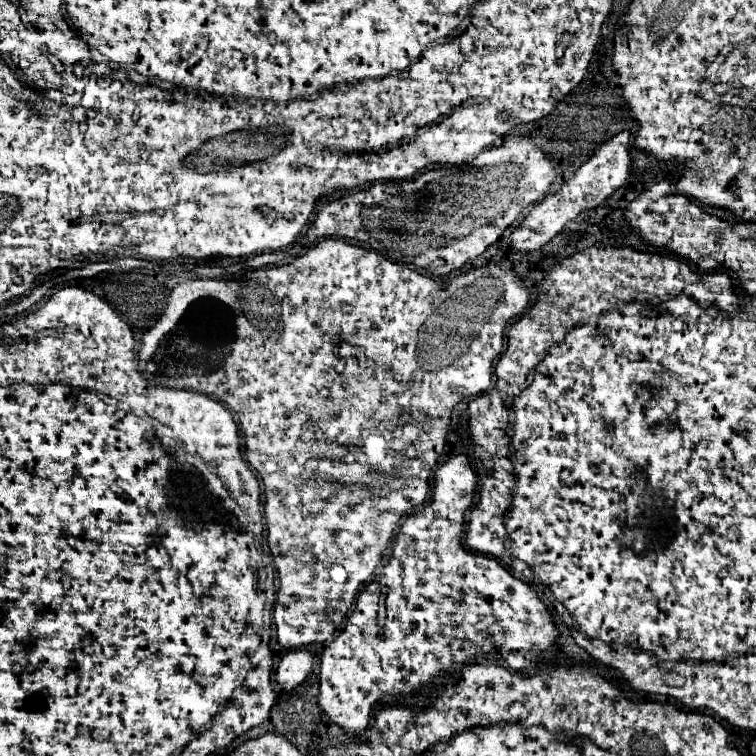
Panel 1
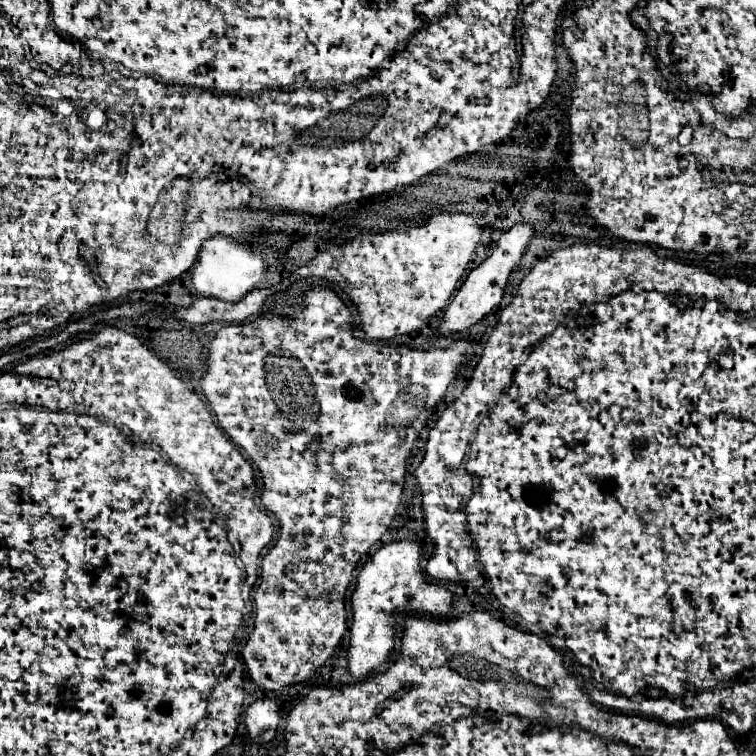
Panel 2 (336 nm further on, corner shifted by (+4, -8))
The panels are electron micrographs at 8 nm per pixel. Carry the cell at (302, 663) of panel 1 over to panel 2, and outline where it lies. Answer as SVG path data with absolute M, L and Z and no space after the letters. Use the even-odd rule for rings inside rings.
M261 697L261 699L253 701L247 707L245 725L247 725L251 739L271 741L275 737L277 725L279 725L279 707L277 707L275 699Z

